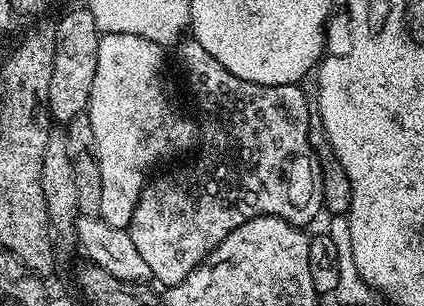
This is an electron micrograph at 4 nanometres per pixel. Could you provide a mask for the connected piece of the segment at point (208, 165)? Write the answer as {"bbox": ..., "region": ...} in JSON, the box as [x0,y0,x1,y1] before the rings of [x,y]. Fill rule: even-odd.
{"bbox":[127,42,324,289],"region":[[[195,42],[181,43],[178,51],[184,55],[188,86],[200,107],[198,128],[202,137],[195,145],[197,152],[192,159],[185,159],[185,164],[174,172],[145,183],[127,226],[135,249],[146,266],[150,266],[151,279],[164,284],[165,289],[182,282],[186,274],[207,261],[209,254],[231,232],[255,216],[277,216],[297,226],[308,226],[316,215],[321,215],[324,206],[320,163],[312,153],[308,137],[308,96],[303,87],[300,84],[246,82],[230,74],[222,62],[206,54],[206,50]]]}

